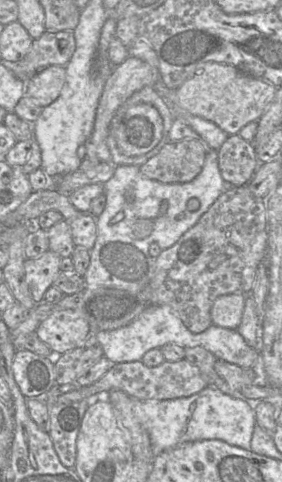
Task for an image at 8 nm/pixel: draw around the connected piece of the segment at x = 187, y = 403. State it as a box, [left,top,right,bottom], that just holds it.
[133,385,256,456]

